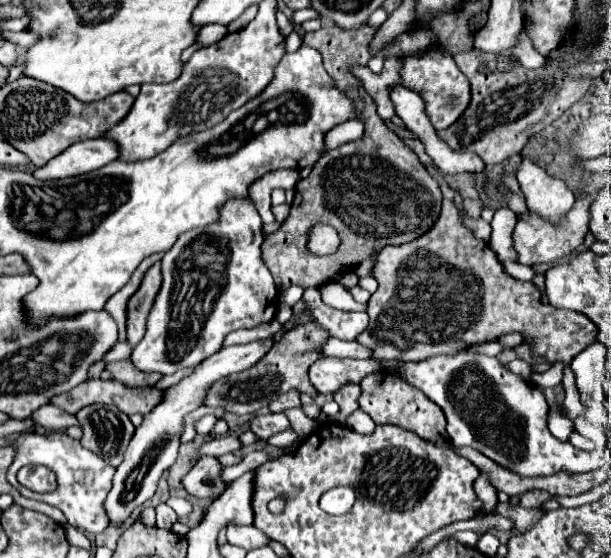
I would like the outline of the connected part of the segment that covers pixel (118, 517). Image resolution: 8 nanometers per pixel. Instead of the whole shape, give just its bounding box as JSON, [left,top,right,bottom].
[106,338,272,522]

